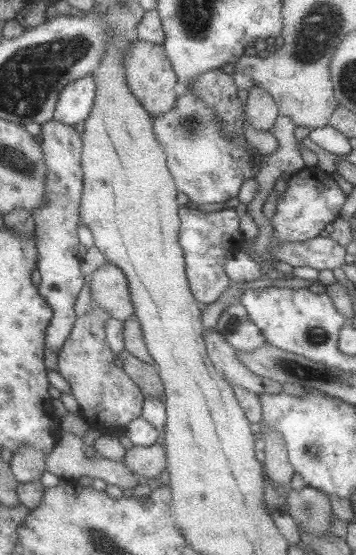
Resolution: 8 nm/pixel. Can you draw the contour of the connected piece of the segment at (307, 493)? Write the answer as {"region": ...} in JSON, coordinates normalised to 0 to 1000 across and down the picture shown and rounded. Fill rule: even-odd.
{"region":[[[860,874],[846,885],[798,883],[801,905],[840,955],[882,964],[930,960],[924,932],[933,924],[924,892]]]}

